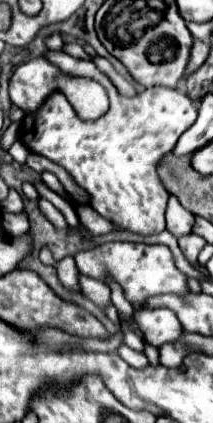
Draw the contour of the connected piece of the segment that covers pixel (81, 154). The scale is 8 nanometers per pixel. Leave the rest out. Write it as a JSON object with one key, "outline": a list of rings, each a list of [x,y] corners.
{"outline":[[[45,52],[51,64],[55,64],[67,76],[91,78],[109,94],[109,112],[95,122],[83,122],[67,98],[61,92],[47,96],[45,104],[29,114],[21,122],[21,142],[35,154],[41,154],[59,166],[63,166],[75,184],[89,194],[89,206],[103,218],[113,222],[115,232],[133,232],[141,236],[161,234],[165,230],[165,208],[169,192],[159,180],[159,162],[171,154],[179,136],[195,122],[197,108],[183,90],[165,86],[147,88],[133,98],[125,98],[117,92],[111,80],[85,58],[73,58],[65,52]]]}

